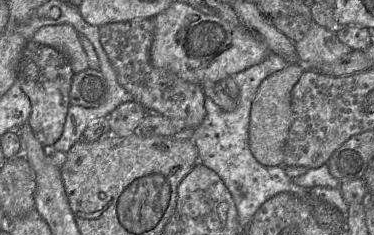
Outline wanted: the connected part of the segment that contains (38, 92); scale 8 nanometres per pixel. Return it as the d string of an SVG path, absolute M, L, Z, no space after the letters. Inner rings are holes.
M32 39L27 41L19 61L17 81L31 104L26 124L45 148L50 149L62 135L70 106L69 91L73 75L70 63L62 52Z

